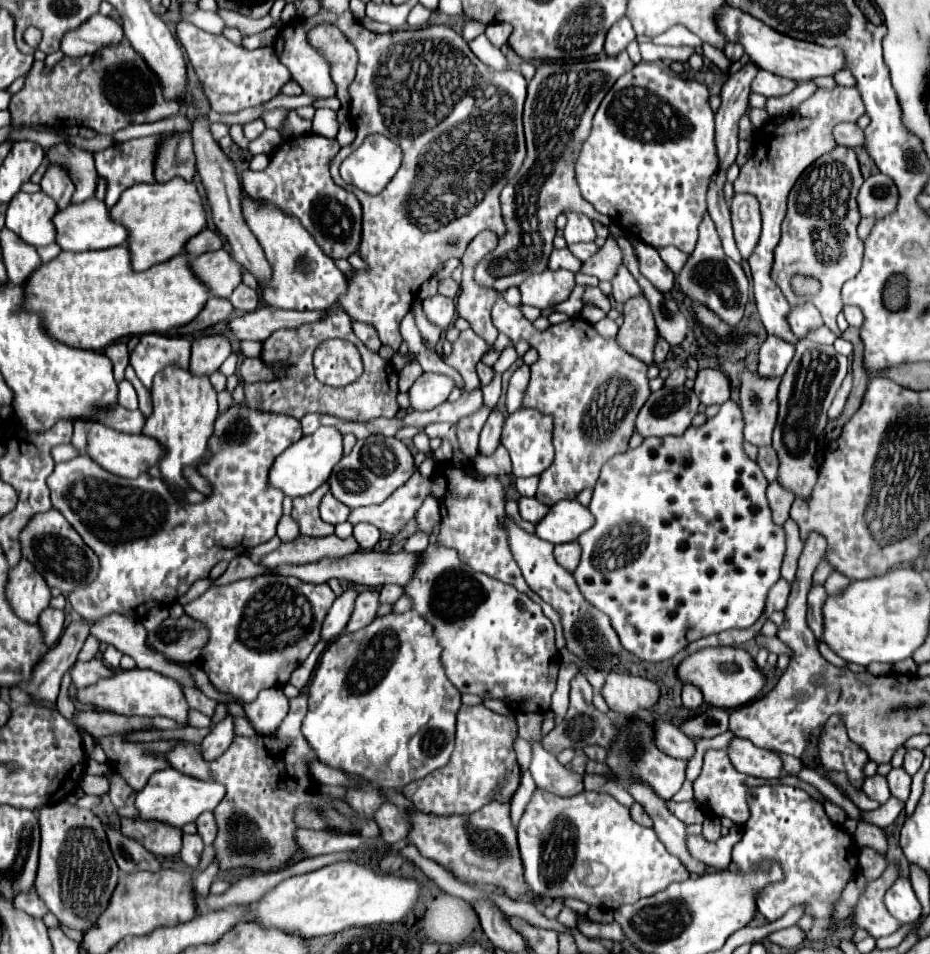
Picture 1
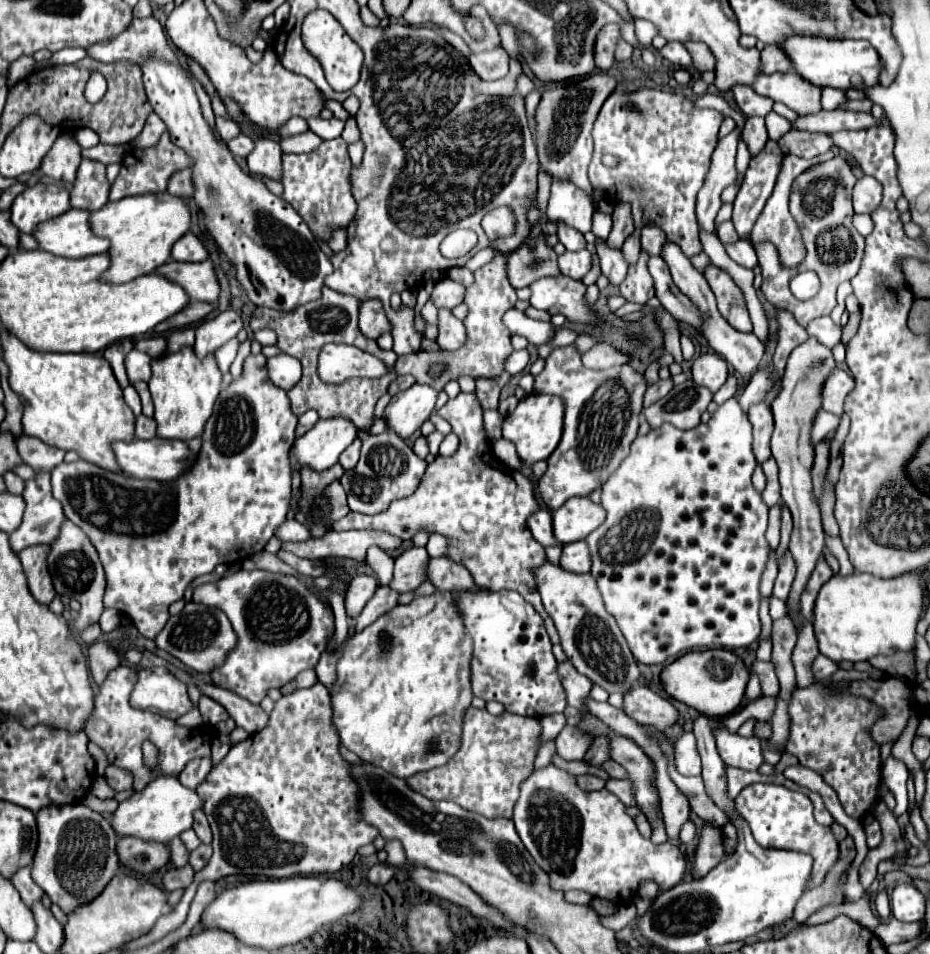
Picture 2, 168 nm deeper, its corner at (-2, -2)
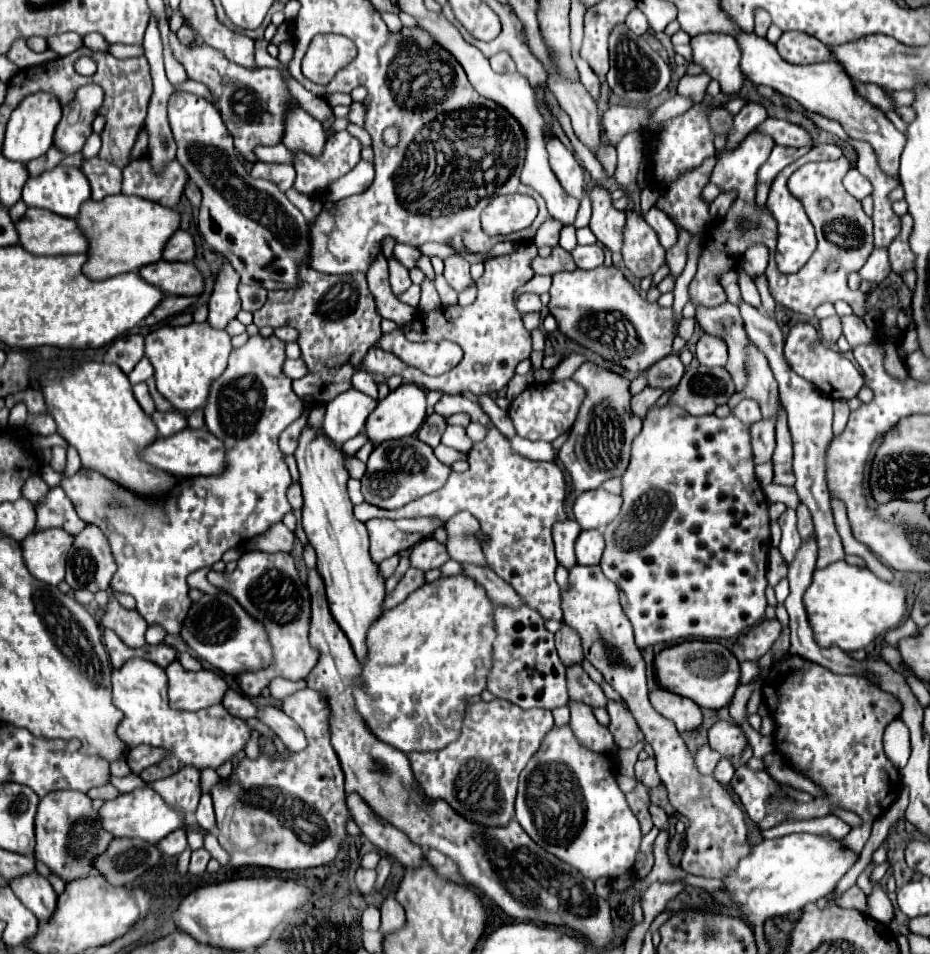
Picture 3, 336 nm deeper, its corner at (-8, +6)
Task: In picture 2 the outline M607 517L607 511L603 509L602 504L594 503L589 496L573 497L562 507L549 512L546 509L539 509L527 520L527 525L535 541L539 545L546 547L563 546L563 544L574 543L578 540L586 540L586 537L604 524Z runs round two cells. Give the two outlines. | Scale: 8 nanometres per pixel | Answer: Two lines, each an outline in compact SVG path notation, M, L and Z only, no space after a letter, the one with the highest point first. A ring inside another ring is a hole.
M589 496L570 498L551 514L554 536L562 544L586 540L592 531L604 524L607 517L602 504L592 502Z
M539 509L538 512L528 518L527 525L535 541L544 546L544 548L563 546L554 536L552 514L548 510Z

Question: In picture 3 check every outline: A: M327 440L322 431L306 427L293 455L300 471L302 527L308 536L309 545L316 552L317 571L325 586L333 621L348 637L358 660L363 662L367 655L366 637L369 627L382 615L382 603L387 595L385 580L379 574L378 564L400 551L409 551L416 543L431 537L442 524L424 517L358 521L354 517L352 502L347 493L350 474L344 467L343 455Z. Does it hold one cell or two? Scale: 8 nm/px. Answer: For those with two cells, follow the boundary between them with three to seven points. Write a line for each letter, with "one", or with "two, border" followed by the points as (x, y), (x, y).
A: two, border (365, 522), (368, 536), (368, 553), (370, 558), (377, 564)

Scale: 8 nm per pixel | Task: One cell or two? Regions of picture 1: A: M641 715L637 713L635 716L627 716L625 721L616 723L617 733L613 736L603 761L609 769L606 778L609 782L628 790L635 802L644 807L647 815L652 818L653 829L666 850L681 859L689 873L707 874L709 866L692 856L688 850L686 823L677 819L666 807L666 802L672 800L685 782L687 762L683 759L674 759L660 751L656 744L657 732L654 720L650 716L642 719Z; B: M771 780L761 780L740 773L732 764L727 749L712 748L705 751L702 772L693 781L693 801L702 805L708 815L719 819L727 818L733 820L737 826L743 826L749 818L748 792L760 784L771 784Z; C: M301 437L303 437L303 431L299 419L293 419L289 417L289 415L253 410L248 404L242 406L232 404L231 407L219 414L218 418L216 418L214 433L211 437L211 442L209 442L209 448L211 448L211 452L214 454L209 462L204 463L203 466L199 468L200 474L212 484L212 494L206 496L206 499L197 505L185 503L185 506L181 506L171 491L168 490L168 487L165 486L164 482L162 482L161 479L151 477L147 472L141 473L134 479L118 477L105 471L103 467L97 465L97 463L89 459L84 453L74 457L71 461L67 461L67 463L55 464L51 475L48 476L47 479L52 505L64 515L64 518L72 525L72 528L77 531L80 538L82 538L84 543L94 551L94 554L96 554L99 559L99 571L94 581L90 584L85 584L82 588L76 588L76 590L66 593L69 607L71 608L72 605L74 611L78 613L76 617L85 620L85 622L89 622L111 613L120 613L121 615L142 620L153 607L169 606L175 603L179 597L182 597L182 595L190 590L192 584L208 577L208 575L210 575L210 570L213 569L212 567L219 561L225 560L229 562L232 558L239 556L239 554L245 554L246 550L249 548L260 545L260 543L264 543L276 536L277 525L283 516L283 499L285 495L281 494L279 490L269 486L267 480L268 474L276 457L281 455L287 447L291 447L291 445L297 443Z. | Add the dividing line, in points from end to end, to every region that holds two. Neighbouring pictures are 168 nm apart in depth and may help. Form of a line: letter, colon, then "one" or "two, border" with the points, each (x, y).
A: two, border (627, 789), (632, 782), (641, 782), (653, 790), (665, 802)
B: one
C: one

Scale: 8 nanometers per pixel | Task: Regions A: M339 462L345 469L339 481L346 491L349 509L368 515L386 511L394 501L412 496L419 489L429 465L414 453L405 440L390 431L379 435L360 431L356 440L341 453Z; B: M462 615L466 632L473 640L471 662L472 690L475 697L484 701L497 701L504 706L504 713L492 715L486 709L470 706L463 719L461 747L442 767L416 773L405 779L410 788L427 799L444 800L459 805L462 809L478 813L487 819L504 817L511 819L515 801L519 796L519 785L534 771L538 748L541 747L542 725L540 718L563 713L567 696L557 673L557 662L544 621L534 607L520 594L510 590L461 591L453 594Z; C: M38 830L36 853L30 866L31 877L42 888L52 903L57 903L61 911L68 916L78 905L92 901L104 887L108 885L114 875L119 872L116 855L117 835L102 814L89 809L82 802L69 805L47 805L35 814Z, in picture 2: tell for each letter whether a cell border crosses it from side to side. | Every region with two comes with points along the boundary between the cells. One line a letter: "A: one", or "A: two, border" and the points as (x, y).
A: two, border (358, 436), (361, 440), (358, 460), (351, 469), (345, 470)
B: two, border (505, 711), (522, 716), (537, 716), (539, 718)
C: one

